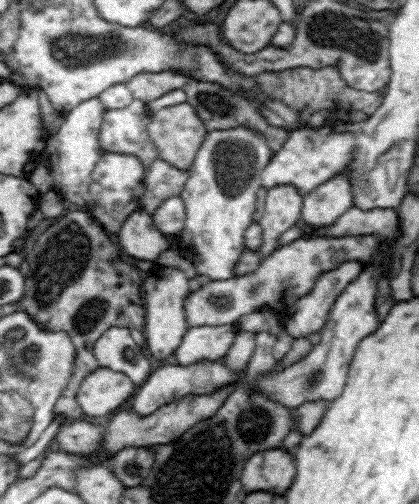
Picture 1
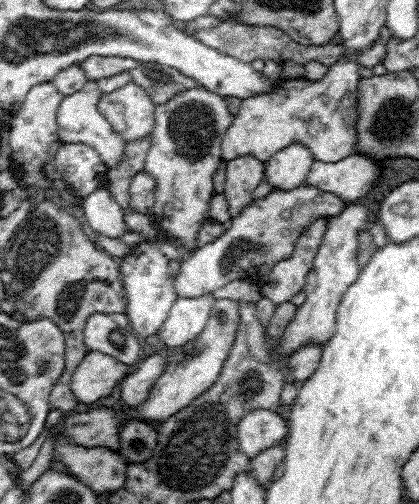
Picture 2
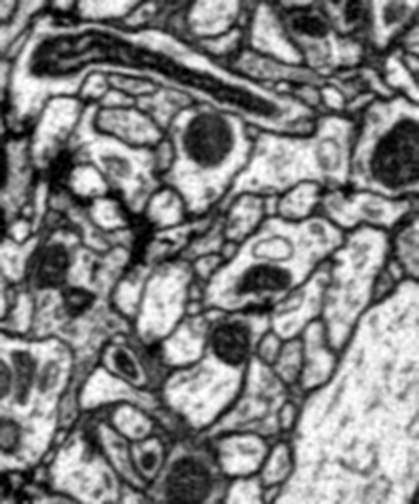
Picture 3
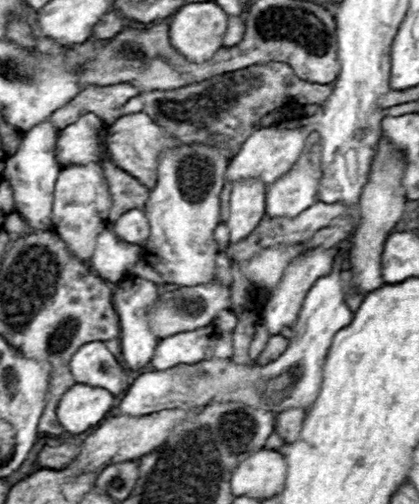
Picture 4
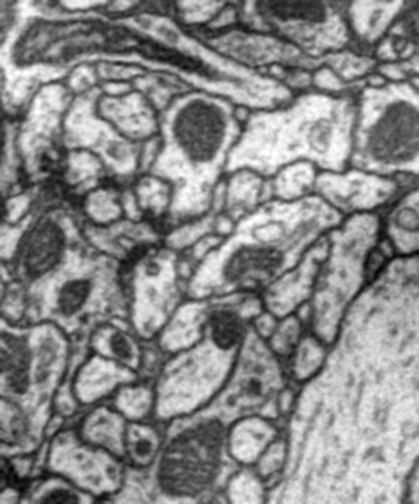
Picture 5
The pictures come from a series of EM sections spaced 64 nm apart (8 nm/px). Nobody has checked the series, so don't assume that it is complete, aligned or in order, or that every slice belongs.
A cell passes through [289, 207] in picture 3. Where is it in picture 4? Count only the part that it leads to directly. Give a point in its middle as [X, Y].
[299, 189]

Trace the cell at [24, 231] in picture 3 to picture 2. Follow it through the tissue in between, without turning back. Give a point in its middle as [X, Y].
[10, 201]

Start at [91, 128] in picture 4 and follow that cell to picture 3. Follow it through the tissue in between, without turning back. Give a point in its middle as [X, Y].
[131, 170]

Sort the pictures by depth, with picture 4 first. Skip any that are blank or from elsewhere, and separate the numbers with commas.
4, 1, 2, 5, 3

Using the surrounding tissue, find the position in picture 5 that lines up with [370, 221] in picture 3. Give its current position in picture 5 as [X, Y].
[364, 201]

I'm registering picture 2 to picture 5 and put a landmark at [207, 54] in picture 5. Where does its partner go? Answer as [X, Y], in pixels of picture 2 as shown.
[199, 46]

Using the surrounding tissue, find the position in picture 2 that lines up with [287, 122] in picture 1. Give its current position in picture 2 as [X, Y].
[239, 86]

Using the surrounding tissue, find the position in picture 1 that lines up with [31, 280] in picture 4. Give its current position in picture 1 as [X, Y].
[62, 260]

